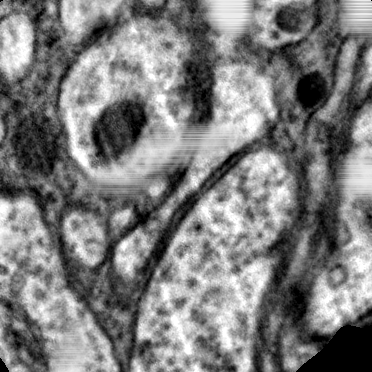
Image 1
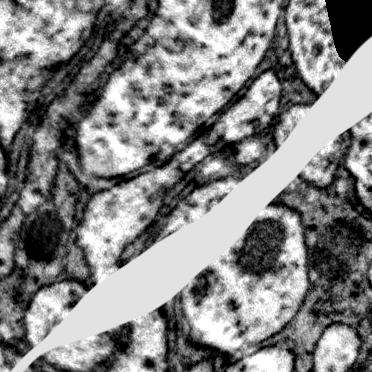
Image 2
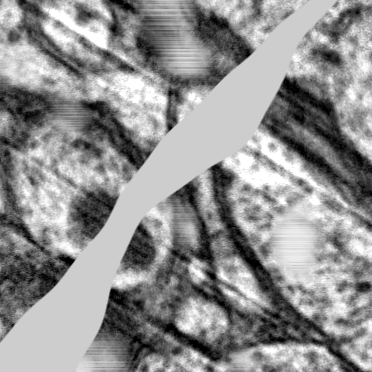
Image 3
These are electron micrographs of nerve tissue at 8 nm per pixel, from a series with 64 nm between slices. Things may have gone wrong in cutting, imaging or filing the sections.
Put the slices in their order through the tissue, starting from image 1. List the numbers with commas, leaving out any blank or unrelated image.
1, 3, 2

